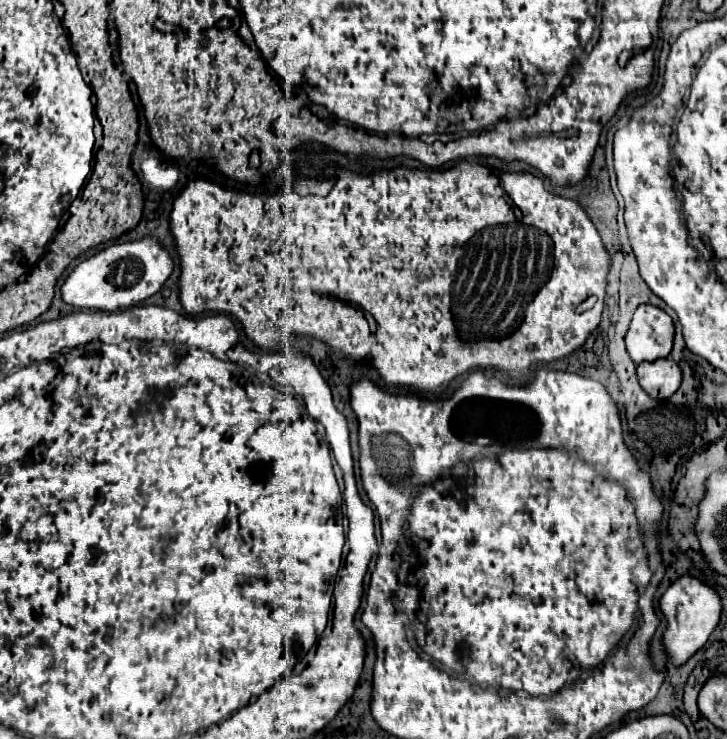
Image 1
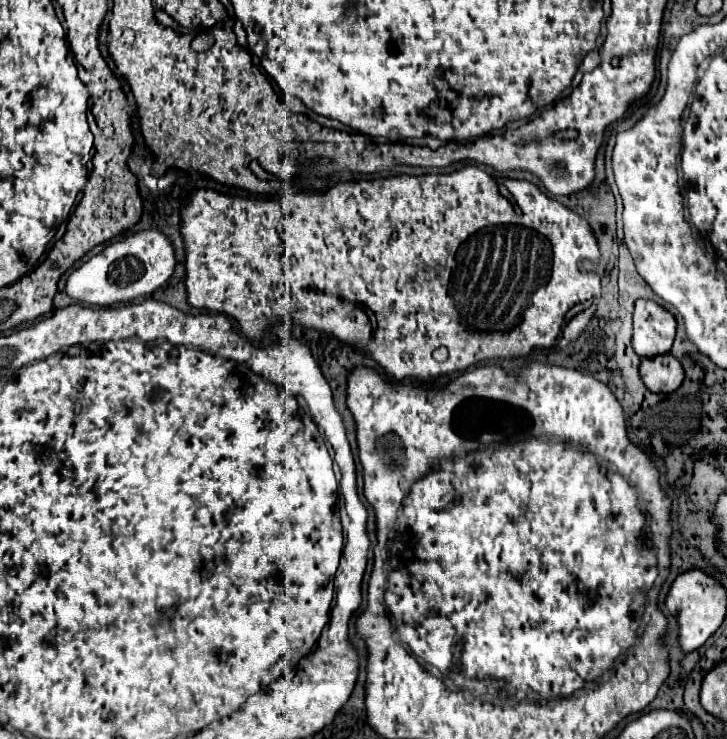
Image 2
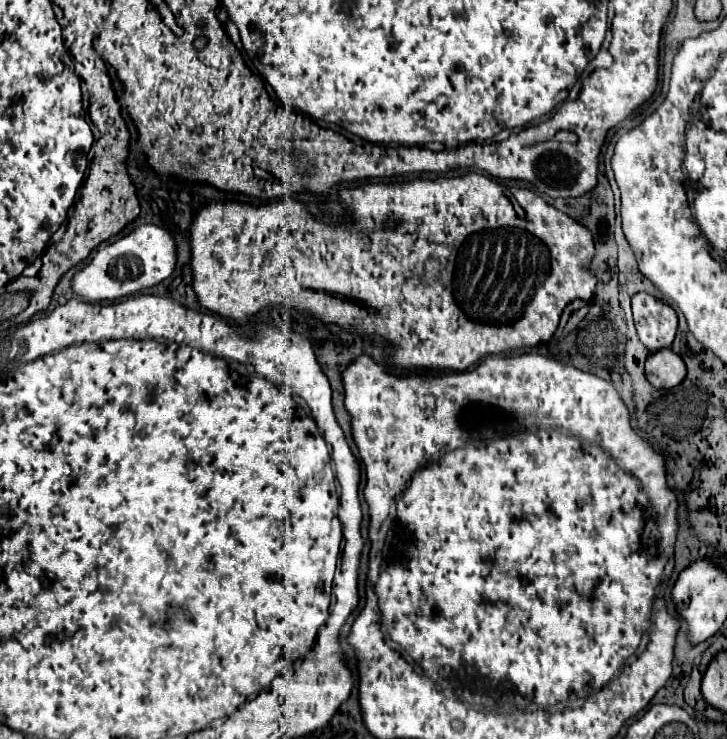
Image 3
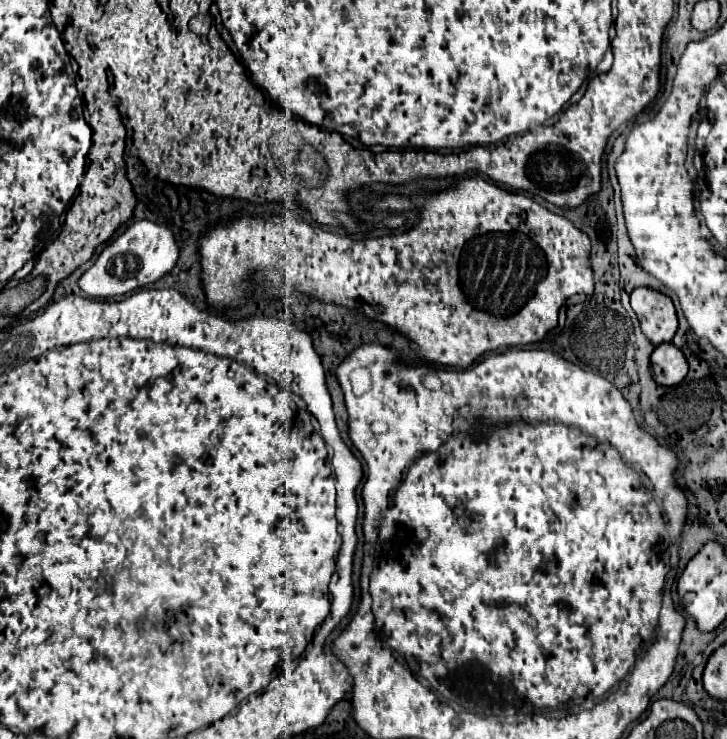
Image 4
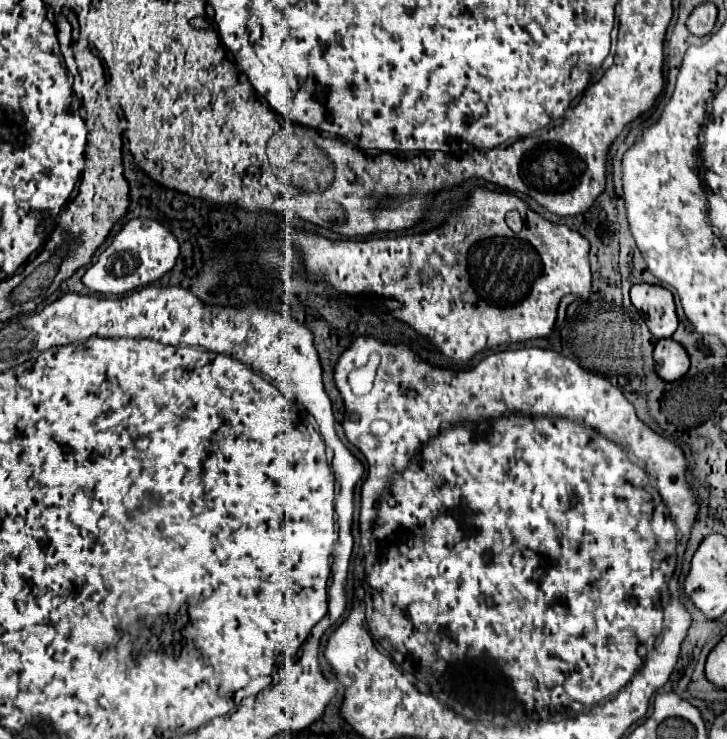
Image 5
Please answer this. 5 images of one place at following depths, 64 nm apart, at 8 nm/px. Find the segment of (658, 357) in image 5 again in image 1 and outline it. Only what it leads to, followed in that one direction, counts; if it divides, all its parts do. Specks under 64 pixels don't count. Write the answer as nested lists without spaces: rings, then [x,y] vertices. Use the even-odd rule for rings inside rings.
[[[672,358],[642,362],[636,372],[638,372],[638,382],[642,390],[656,400],[670,398],[682,382],[682,372]]]

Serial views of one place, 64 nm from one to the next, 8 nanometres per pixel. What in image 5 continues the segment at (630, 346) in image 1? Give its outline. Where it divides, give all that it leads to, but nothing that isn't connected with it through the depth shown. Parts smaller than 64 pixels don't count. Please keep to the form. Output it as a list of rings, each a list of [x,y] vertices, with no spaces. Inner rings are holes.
[[[636,284],[630,290],[634,308],[642,314],[648,330],[656,340],[670,338],[678,328],[674,298],[666,288],[652,284]]]

